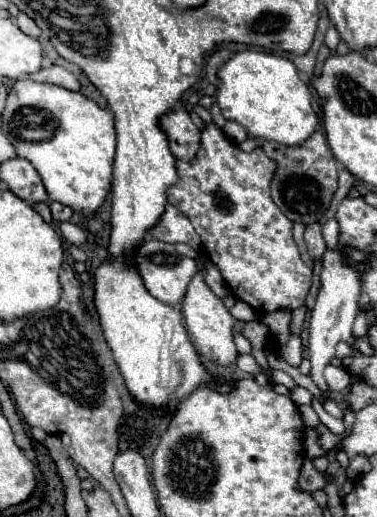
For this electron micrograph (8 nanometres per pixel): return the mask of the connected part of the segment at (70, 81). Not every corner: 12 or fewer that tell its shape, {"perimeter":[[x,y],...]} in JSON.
{"perimeter":[[47,66],[29,74],[35,82],[79,90],[77,78],[65,68]]}

